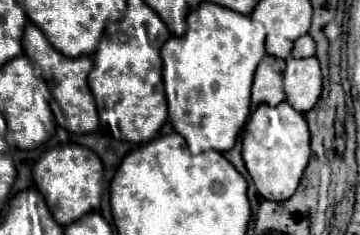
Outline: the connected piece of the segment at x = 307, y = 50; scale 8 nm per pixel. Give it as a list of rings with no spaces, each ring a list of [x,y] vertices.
[[[309,34],[301,36],[301,38],[295,42],[291,56],[293,56],[293,58],[307,58],[307,56],[315,56],[315,40],[313,40]]]

